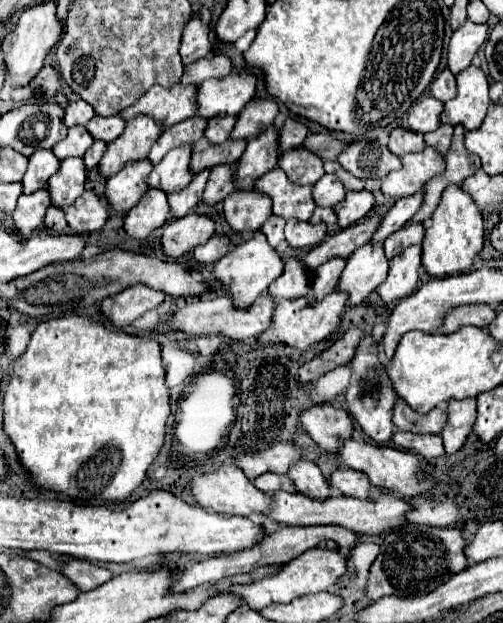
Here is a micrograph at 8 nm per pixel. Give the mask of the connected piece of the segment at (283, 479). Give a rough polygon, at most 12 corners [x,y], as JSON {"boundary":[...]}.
{"boundary":[[271,474],[253,480],[257,490],[273,494],[277,490],[293,492],[287,476]]}

